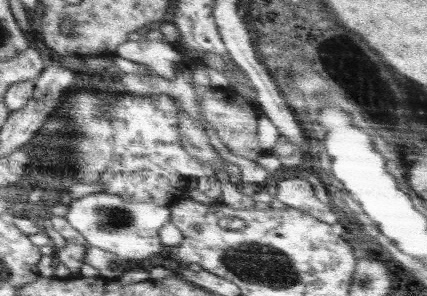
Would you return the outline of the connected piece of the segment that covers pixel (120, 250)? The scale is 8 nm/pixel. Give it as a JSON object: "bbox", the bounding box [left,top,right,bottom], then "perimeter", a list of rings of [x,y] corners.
{"bbox":[65,192,171,263],"perimeter":[[[103,192],[76,199],[68,205],[65,218],[82,234],[87,244],[110,251],[118,258],[142,263],[158,257],[164,251],[158,230],[170,221],[171,213],[168,205],[161,207],[154,203],[133,203],[119,195]]]}

